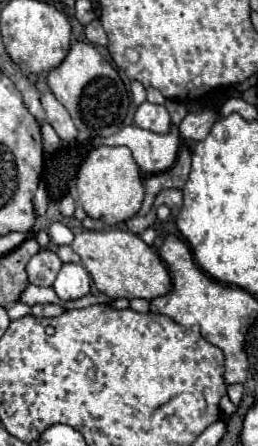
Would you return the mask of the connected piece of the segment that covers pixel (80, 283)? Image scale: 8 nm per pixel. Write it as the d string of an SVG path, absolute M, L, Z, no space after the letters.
M64 264L52 288L60 300L82 298L90 292L90 274L82 264Z

